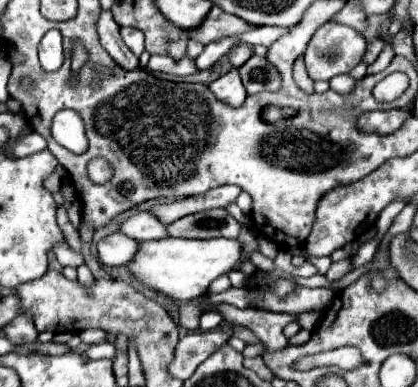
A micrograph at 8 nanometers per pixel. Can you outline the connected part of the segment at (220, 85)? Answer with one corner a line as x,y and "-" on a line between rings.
231,69
227,75
215,79
209,85
209,89
215,93
217,99
221,99
223,103
227,103
231,107
239,107
247,97
247,91
243,87
243,81
241,81
237,69

